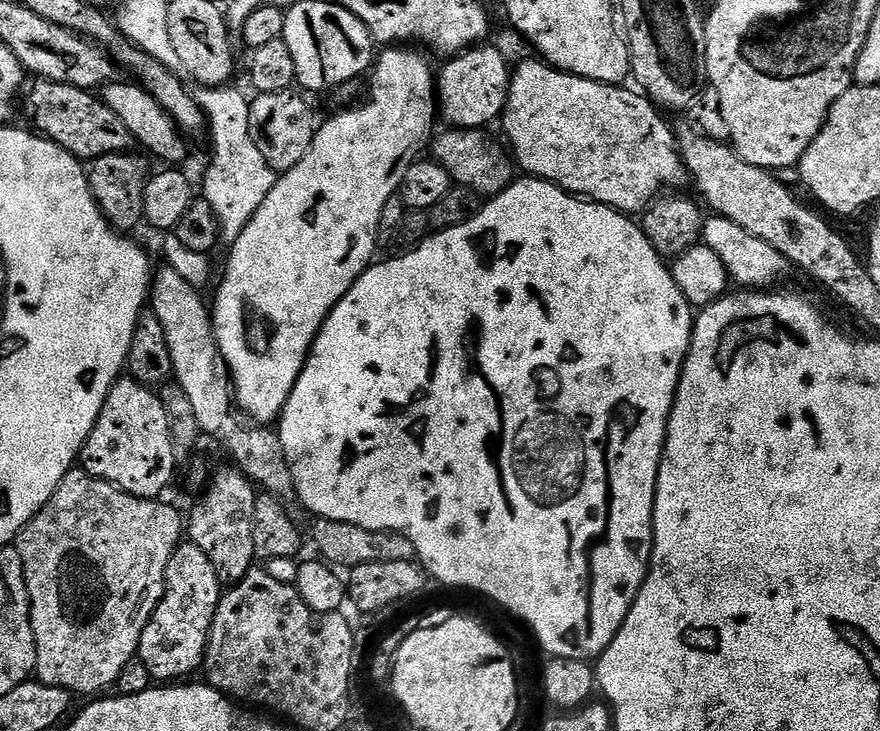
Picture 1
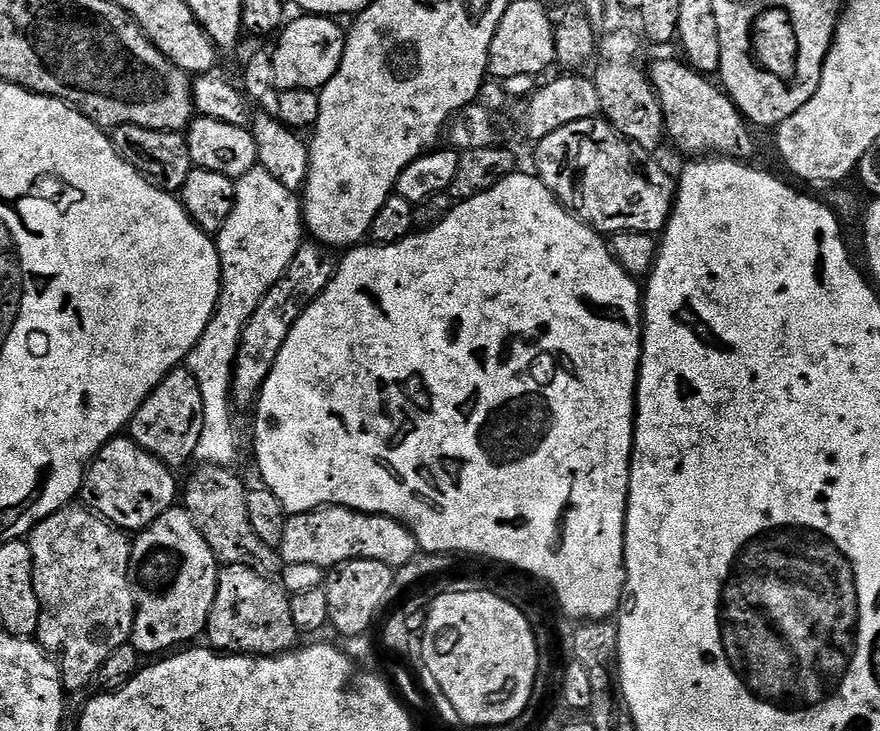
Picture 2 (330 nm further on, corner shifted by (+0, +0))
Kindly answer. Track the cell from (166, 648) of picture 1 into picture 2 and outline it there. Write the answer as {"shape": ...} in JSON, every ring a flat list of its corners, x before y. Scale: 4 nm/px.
{"shape":[[182,506,166,509,137,536,140,537,132,540,128,567,133,585,138,589,130,643,141,654,167,653,187,645,192,642,187,640,207,629,208,615,216,599,218,561,206,538,198,534,194,518]]}

